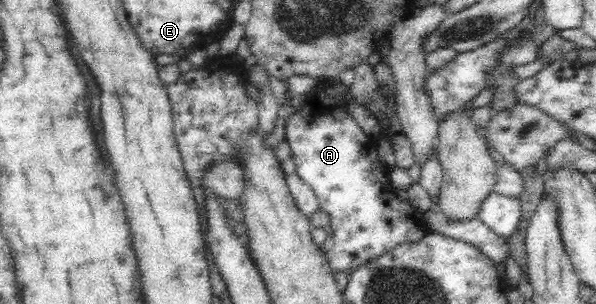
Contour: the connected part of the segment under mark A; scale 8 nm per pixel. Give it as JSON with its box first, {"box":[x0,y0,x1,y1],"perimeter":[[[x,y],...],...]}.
{"box":[285,89,428,274],"perimeter":[[[318,89],[314,94],[302,98],[287,96],[285,104],[300,105],[298,112],[288,118],[285,138],[292,148],[291,158],[296,163],[296,175],[312,187],[321,210],[330,216],[332,236],[327,236],[320,247],[333,271],[344,270],[350,274],[358,266],[382,256],[392,248],[405,242],[418,242],[428,234],[428,227],[422,214],[416,213],[409,202],[399,203],[396,199],[396,189],[384,175],[384,170],[379,164],[376,137],[371,138],[364,133],[349,114],[345,101],[331,100]]]}

